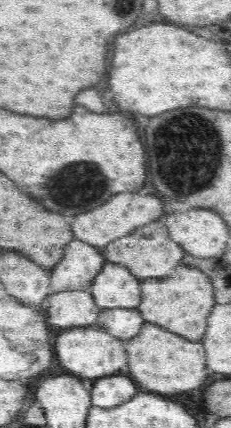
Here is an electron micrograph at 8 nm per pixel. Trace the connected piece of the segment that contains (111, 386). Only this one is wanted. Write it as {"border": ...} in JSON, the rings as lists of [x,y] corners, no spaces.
{"border":[[[114,374],[114,376],[97,380],[90,391],[93,406],[113,408],[113,406],[121,406],[121,404],[129,402],[135,396],[135,392],[139,391],[139,386],[127,376]]]}

